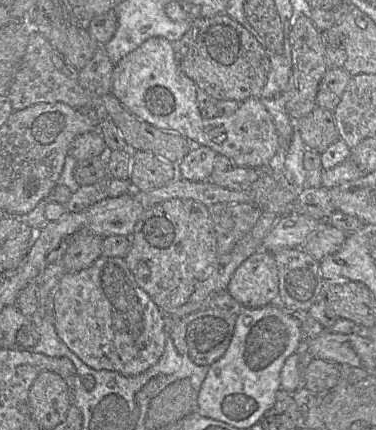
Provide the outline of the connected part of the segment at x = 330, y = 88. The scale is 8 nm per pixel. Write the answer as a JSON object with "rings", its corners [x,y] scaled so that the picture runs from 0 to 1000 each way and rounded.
{"rings":[[[872,158],[851,188],[840,244],[888,258],[910,228],[931,179],[915,158]]]}

